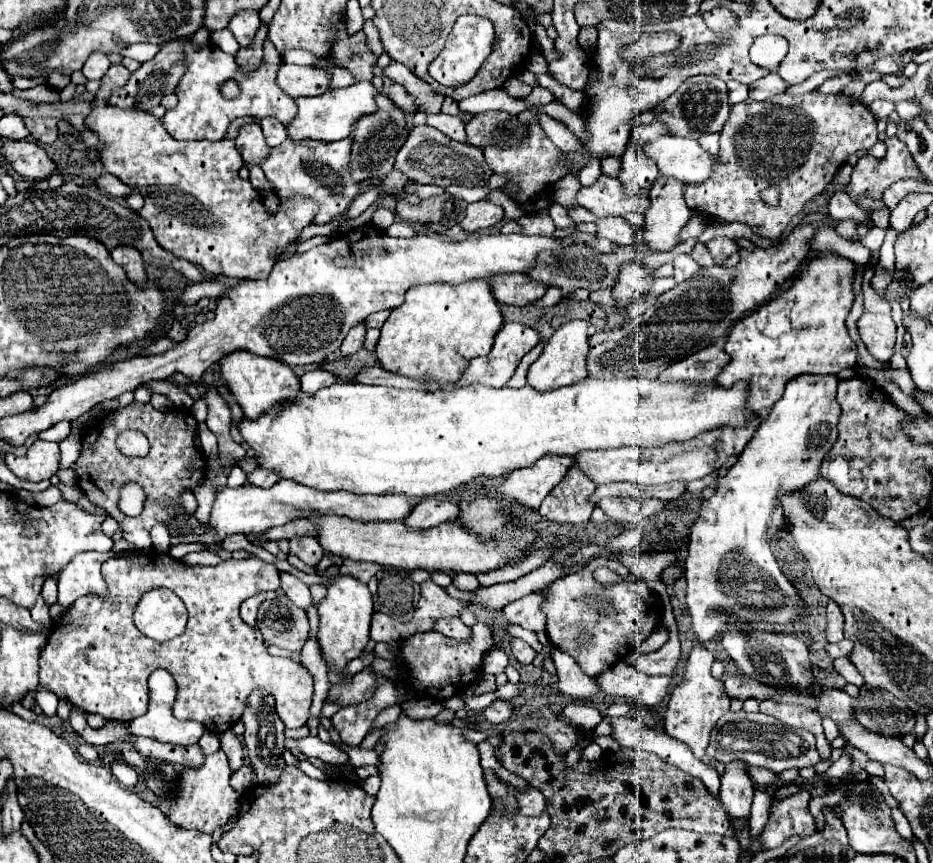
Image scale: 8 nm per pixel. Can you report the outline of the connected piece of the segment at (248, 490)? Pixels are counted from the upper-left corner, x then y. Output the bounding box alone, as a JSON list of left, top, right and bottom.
[209,479,415,539]

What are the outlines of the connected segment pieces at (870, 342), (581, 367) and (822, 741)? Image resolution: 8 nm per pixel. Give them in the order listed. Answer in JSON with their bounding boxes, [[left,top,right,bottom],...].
[[857,313,897,361],[527,319,589,391],[761,701,831,759]]

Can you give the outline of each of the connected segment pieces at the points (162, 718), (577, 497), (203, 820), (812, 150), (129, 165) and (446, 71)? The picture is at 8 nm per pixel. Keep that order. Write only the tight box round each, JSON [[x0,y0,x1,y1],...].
[[129,669,205,745],[539,467,595,523],[165,749,241,833],[685,91,877,239],[85,65,317,279],[429,15,493,87]]

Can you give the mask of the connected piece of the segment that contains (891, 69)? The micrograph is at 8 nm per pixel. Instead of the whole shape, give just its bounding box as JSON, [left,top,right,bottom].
[875,57,899,75]

